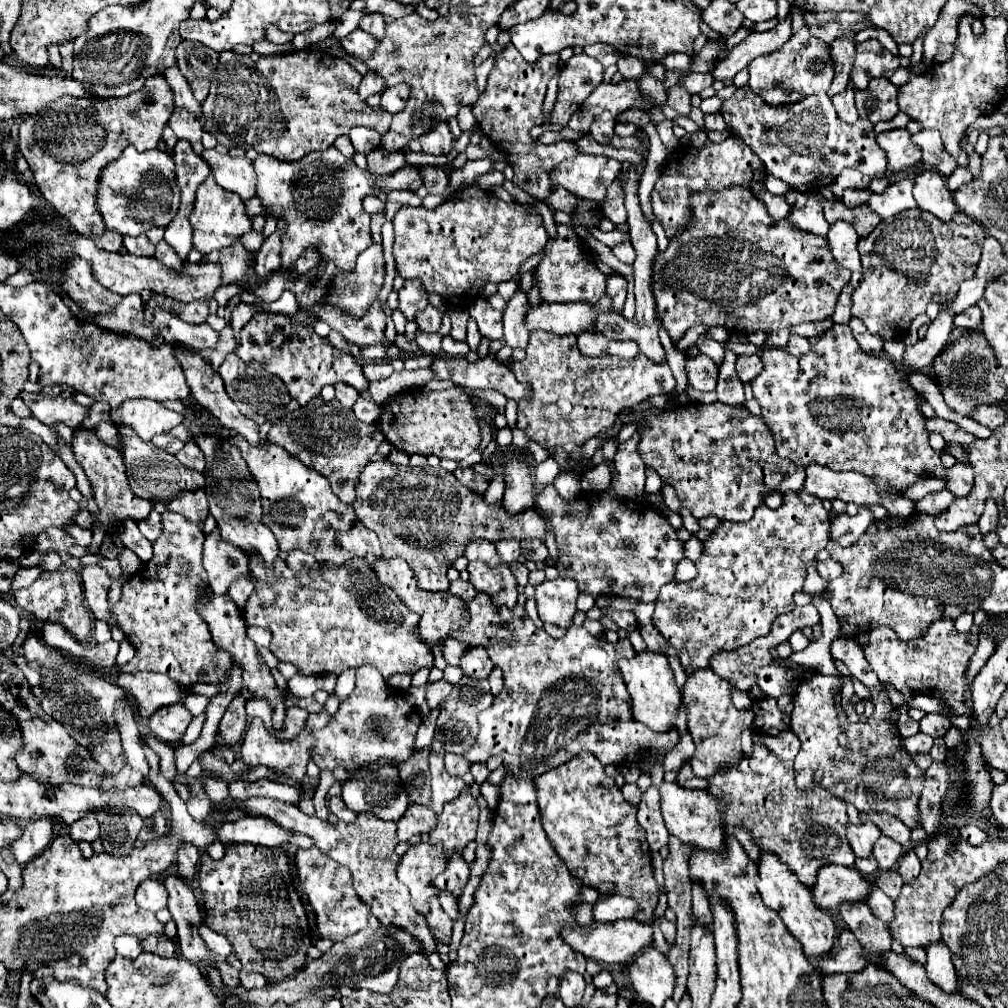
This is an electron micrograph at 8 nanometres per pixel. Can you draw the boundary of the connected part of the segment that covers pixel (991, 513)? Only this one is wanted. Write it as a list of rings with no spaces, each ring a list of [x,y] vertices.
[[[989,499],[989,501],[985,503],[985,511],[983,511],[983,515],[981,515],[981,519],[979,519],[977,525],[979,525],[981,533],[985,535],[985,533],[989,533],[989,531],[995,531],[997,521],[999,521],[999,509],[997,509],[997,503],[995,503],[993,499]]]

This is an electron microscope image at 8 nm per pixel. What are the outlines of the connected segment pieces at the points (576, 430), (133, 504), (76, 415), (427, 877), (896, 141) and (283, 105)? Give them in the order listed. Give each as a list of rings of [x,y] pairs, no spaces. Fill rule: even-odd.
[[[533,331],[527,347],[525,361],[513,363],[513,373],[519,381],[529,383],[533,387],[533,399],[519,403],[519,419],[517,427],[527,433],[533,441],[539,445],[549,447],[563,447],[567,453],[587,443],[591,437],[599,435],[601,431],[609,429],[617,421],[617,413],[621,413],[627,407],[635,407],[637,403],[653,397],[653,395],[665,395],[673,391],[675,379],[667,363],[653,363],[653,359],[645,359],[645,355],[637,355],[637,359],[621,359],[621,357],[585,357],[577,349],[577,337],[575,335],[549,335],[545,331]]]
[[[75,439],[71,441],[71,449],[73,449],[73,455],[77,459],[77,463],[83,467],[89,483],[91,483],[91,491],[93,491],[93,499],[97,503],[97,513],[93,513],[93,527],[95,525],[101,525],[105,531],[109,529],[109,521],[115,517],[117,521],[125,521],[125,519],[133,519],[133,521],[141,521],[149,515],[151,511],[151,503],[137,497],[131,489],[129,489],[129,483],[127,483],[127,477],[125,477],[125,467],[123,467],[123,459],[119,455],[117,449],[113,447],[101,447],[95,449],[95,447],[87,447],[87,439]]]
[[[21,393],[21,399],[31,407],[33,417],[39,419],[45,425],[55,425],[55,423],[65,423],[71,429],[77,429],[85,415],[87,407],[75,403],[73,399],[65,399],[61,395],[57,397],[41,397],[37,393]]]
[[[419,843],[401,857],[397,877],[403,885],[407,885],[415,907],[439,895],[433,887],[433,881],[437,875],[441,875],[441,871],[445,871],[445,865],[447,859],[441,851],[441,845],[433,847],[429,843]]]
[[[905,127],[879,133],[877,145],[887,153],[887,171],[883,177],[889,177],[905,167],[913,167],[921,161],[921,149],[911,141],[911,133]]]
[[[317,49],[291,51],[287,55],[267,55],[259,57],[259,61],[253,65],[247,63],[241,67],[237,67],[235,51],[223,51],[219,55],[217,71],[213,73],[211,91],[203,101],[203,115],[207,119],[205,131],[229,149],[255,149],[257,153],[265,153],[281,161],[299,161],[311,151],[325,151],[339,135],[349,135],[351,127],[357,125],[385,135],[385,131],[389,131],[391,115],[369,107],[357,95],[357,85],[361,79],[363,75],[357,73],[349,63]]]

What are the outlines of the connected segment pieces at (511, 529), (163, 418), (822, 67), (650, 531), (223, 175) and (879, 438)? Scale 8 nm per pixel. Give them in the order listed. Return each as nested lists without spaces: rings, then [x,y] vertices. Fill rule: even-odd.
[[[375,461],[369,463],[357,481],[357,495],[353,501],[353,509],[359,517],[359,521],[373,529],[381,541],[383,557],[405,557],[409,567],[415,571],[419,579],[419,587],[425,591],[447,591],[449,579],[447,569],[451,563],[463,555],[465,547],[473,539],[487,539],[491,543],[497,543],[501,539],[545,539],[545,525],[543,519],[537,515],[535,509],[521,511],[521,515],[509,515],[505,507],[501,507],[501,501],[497,503],[485,503],[483,495],[473,495],[467,487],[461,487],[461,483],[455,481],[455,475],[445,471],[443,467],[411,467],[411,465],[395,465],[391,461]]]
[[[129,399],[111,411],[111,421],[131,425],[143,441],[151,441],[155,435],[169,433],[173,427],[181,425],[183,415],[151,399]]]
[[[801,29],[793,35],[783,47],[769,55],[761,55],[753,59],[749,65],[749,87],[753,93],[761,95],[769,105],[791,105],[807,95],[825,93],[833,81],[833,65],[829,63],[829,47],[813,39],[807,29]]]
[[[547,487],[539,495],[539,509],[549,515],[557,537],[561,577],[575,579],[579,591],[591,597],[619,595],[653,603],[659,589],[673,581],[675,567],[683,559],[683,541],[677,539],[669,521],[647,503],[621,501],[617,495],[563,501],[555,487]]]
[[[205,149],[201,157],[209,163],[213,179],[231,193],[237,193],[241,199],[251,199],[255,195],[257,175],[253,171],[253,161],[243,157],[221,155],[215,149]]]
[[[833,325],[831,329],[827,329],[819,341],[811,347],[809,353],[801,355],[801,357],[793,357],[789,355],[785,349],[781,347],[765,347],[759,351],[759,357],[763,361],[763,371],[751,381],[753,387],[753,395],[761,405],[761,417],[765,419],[765,425],[773,431],[773,439],[775,439],[775,447],[777,447],[777,455],[791,459],[793,463],[807,467],[809,463],[821,463],[823,467],[829,467],[833,471],[859,471],[867,477],[871,477],[873,481],[879,483],[879,489],[883,491],[905,491],[909,489],[925,471],[935,471],[941,467],[941,453],[929,447],[929,433],[925,431],[925,427],[921,427],[921,423],[925,423],[925,417],[921,413],[921,403],[925,401],[921,397],[919,391],[915,391],[913,385],[909,385],[907,381],[901,379],[899,369],[895,367],[895,363],[881,351],[877,355],[861,351],[859,343],[855,341],[855,337],[851,335],[847,325]]]

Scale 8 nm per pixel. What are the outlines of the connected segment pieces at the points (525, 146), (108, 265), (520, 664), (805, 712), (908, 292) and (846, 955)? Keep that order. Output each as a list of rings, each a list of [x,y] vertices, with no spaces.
[[[509,43],[495,55],[495,65],[489,73],[487,89],[473,103],[471,111],[485,137],[489,137],[499,151],[507,153],[507,161],[515,171],[513,183],[523,191],[527,191],[529,195],[537,199],[545,199],[555,209],[571,215],[577,211],[581,199],[577,199],[577,195],[569,195],[569,191],[565,191],[563,187],[557,187],[557,183],[549,179],[549,171],[553,171],[553,167],[557,167],[561,161],[575,157],[579,153],[575,143],[557,141],[551,145],[543,145],[529,135],[533,125],[543,123],[545,91],[549,79],[557,71],[557,61],[559,55],[543,55],[541,59],[537,59],[537,63],[525,63],[525,59],[521,59],[521,53]]]
[[[75,237],[75,241],[65,241],[75,255],[91,263],[95,279],[111,289],[117,295],[129,295],[129,293],[141,293],[143,289],[159,293],[163,297],[169,297],[173,301],[191,303],[193,299],[211,299],[215,291],[221,287],[221,267],[217,263],[185,263],[185,267],[177,273],[165,265],[161,265],[157,259],[149,257],[137,257],[129,253],[109,253],[99,249],[91,239]]]
[[[477,593],[473,601],[467,603],[467,615],[469,615],[469,625],[467,627],[453,627],[453,639],[461,639],[469,645],[483,645],[491,657],[491,661],[503,671],[503,681],[505,681],[505,687],[503,691],[495,697],[495,703],[483,711],[479,715],[479,733],[477,733],[477,741],[471,749],[467,749],[463,753],[463,757],[469,761],[469,763],[485,763],[491,755],[499,753],[503,757],[503,761],[509,765],[509,775],[513,775],[513,771],[549,771],[551,767],[559,767],[561,763],[565,763],[565,759],[571,759],[575,757],[581,749],[589,749],[601,763],[605,765],[631,765],[637,761],[637,747],[635,747],[635,719],[633,719],[633,713],[629,707],[625,707],[625,703],[619,703],[623,699],[629,697],[627,693],[627,687],[617,671],[617,659],[619,659],[619,653],[630,653],[630,658],[635,657],[637,654],[633,645],[629,643],[629,639],[621,639],[617,645],[611,645],[611,643],[605,643],[601,639],[593,639],[593,635],[589,635],[589,631],[585,631],[585,627],[571,627],[569,629],[569,635],[565,635],[563,639],[551,639],[543,629],[535,627],[535,623],[527,617],[525,613],[525,597],[519,597],[517,599],[517,605],[513,609],[507,609],[507,607],[495,607],[491,603],[491,599],[485,595],[485,593]]]
[[[819,673],[805,675],[793,697],[793,713],[791,713],[791,731],[801,739],[801,751],[795,757],[795,781],[797,787],[811,789],[819,785],[831,791],[835,797],[853,803],[859,811],[875,811],[889,813],[901,819],[907,827],[919,825],[917,799],[921,797],[921,787],[925,783],[925,773],[913,763],[911,755],[899,745],[899,731],[889,723],[889,713],[893,705],[889,697],[881,693],[871,693],[871,701],[875,703],[875,715],[865,723],[849,723],[845,735],[849,739],[847,747],[837,743],[839,723],[837,709],[833,701],[833,691],[841,687],[841,679],[827,677]]]
[[[905,211],[895,215],[893,219],[881,221],[877,225],[877,231],[867,235],[865,239],[859,239],[863,281],[853,291],[851,315],[861,319],[871,333],[881,335],[883,339],[903,339],[911,321],[919,313],[925,313],[929,301],[943,301],[941,297],[947,297],[947,289],[959,289],[965,279],[971,279],[975,275],[977,263],[981,259],[983,239],[985,229],[961,211],[957,211],[957,215],[953,215],[953,219],[947,223],[923,211]]]
[[[843,929],[833,951],[829,955],[817,957],[817,967],[821,973],[855,973],[865,967],[861,945],[849,929]]]

